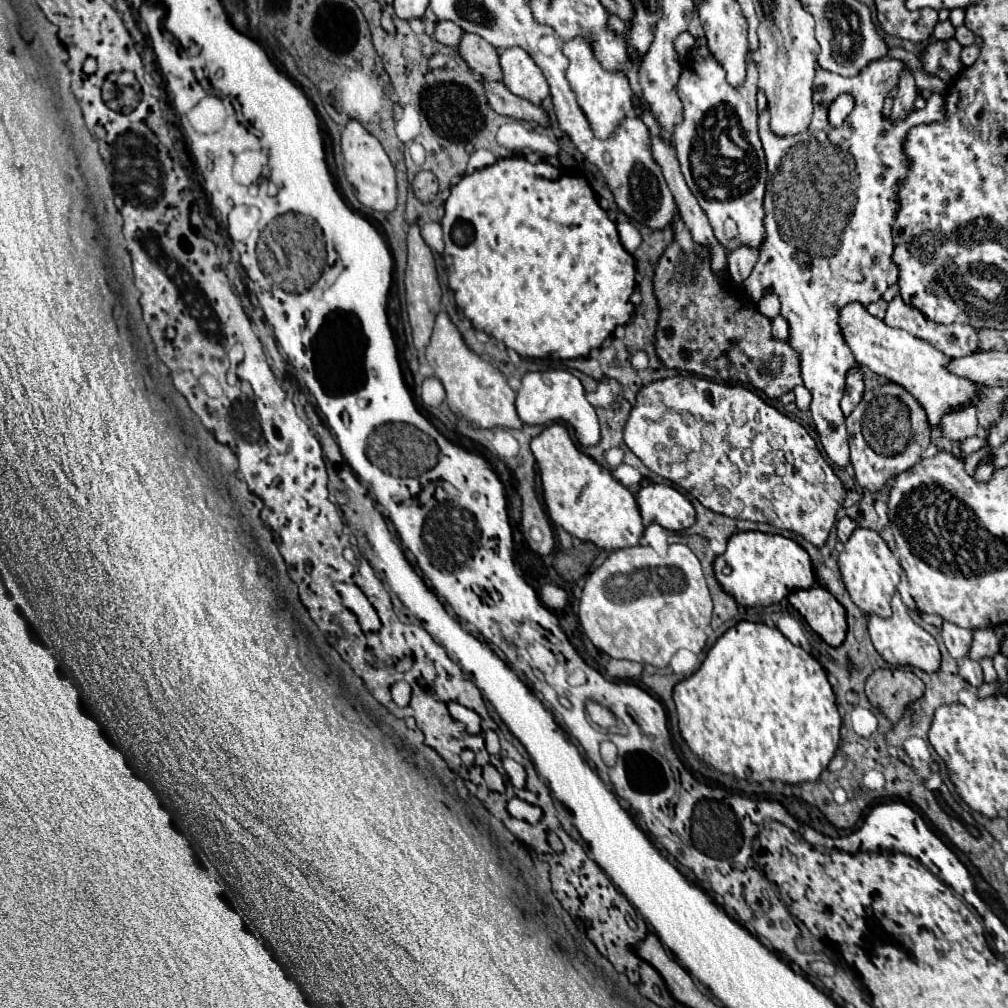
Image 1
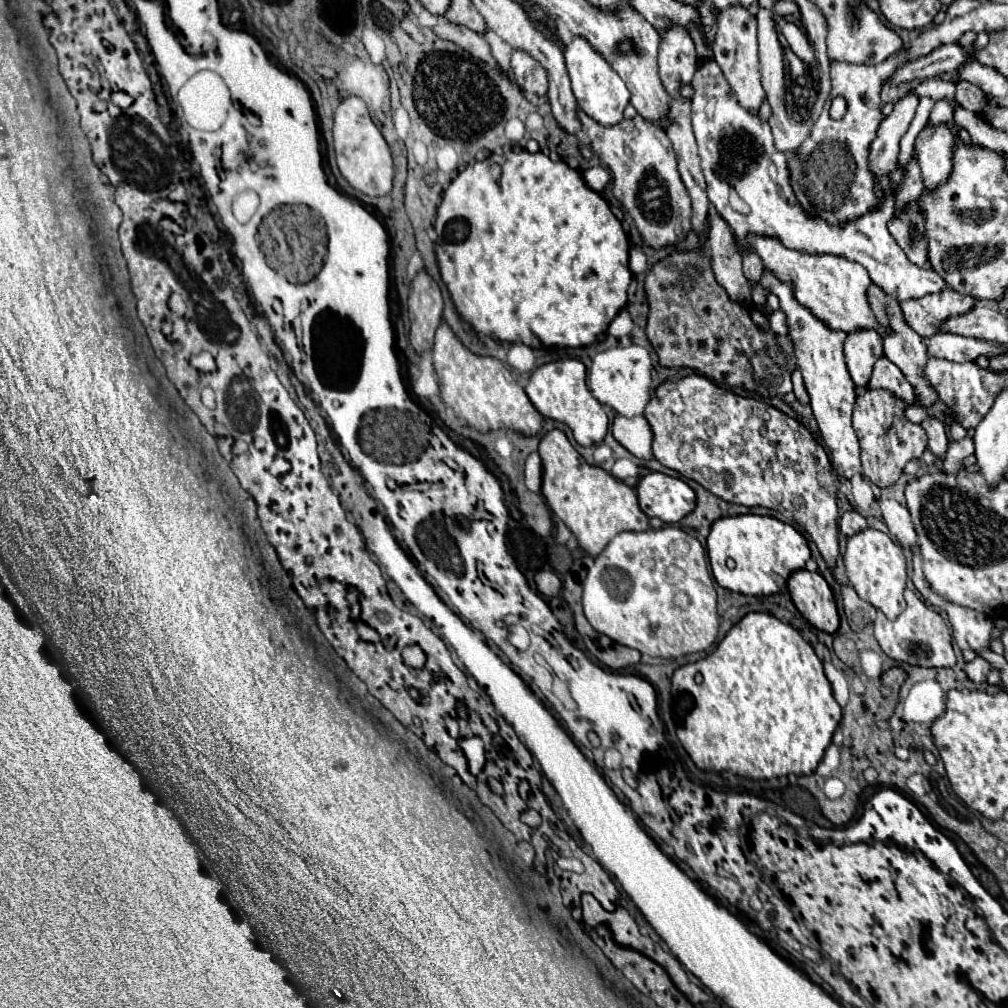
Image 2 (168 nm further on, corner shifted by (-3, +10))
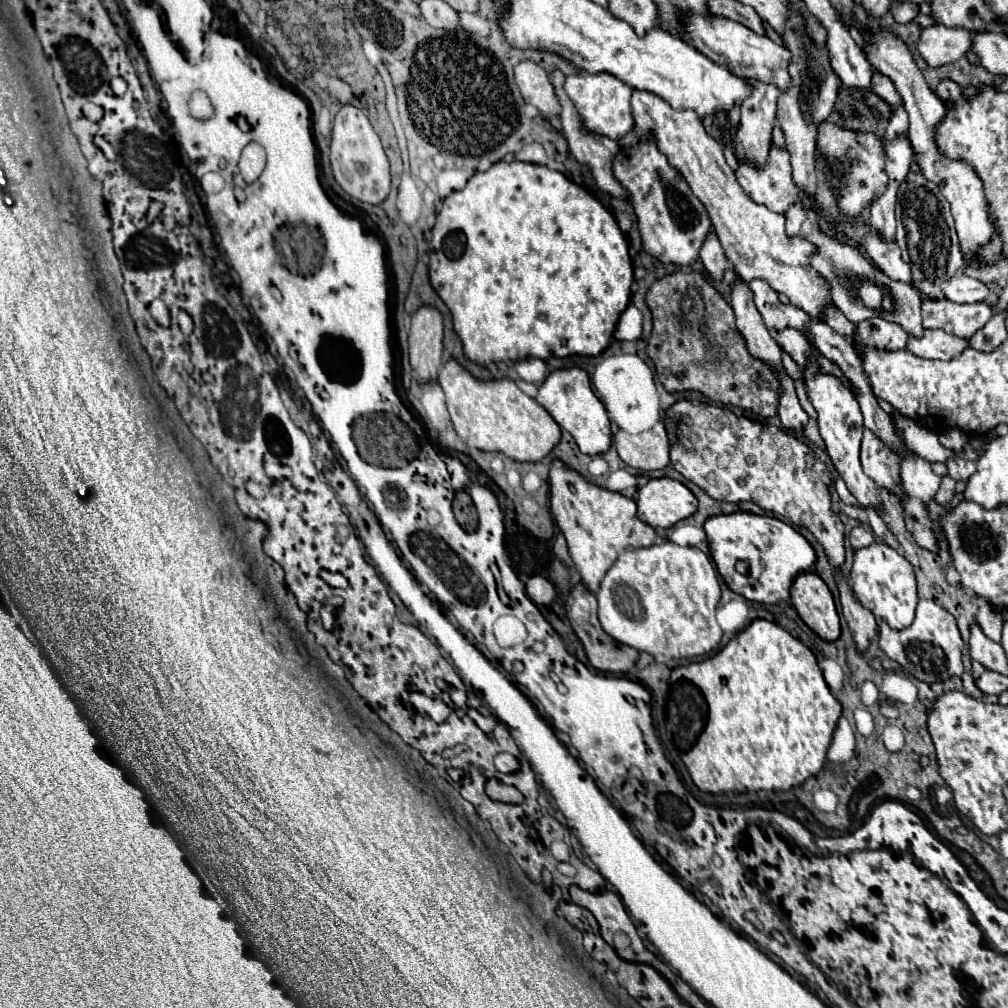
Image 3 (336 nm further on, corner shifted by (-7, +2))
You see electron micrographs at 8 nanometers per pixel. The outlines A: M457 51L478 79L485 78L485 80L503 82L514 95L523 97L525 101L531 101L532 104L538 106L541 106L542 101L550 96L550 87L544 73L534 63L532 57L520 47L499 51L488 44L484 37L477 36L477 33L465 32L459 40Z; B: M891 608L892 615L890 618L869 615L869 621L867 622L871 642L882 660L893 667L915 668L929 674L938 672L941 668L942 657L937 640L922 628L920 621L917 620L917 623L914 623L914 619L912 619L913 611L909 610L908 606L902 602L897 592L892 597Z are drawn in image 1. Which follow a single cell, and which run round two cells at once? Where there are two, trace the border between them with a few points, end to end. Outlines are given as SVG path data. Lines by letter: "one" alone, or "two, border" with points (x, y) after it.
A: two, border (500, 51), (498, 53), (498, 63), (503, 81)
B: one

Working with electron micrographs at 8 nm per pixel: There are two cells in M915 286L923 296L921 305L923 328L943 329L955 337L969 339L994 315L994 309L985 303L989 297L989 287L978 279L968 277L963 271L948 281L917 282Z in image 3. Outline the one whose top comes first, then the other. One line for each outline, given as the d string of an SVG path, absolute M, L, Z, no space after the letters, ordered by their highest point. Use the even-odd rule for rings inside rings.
M963 271L948 281L917 282L915 286L926 299L948 299L959 304L985 302L989 297L989 287L978 279L968 277Z
M922 298L923 328L943 329L961 339L969 339L986 325L994 309L985 302L972 304L954 303L948 299Z

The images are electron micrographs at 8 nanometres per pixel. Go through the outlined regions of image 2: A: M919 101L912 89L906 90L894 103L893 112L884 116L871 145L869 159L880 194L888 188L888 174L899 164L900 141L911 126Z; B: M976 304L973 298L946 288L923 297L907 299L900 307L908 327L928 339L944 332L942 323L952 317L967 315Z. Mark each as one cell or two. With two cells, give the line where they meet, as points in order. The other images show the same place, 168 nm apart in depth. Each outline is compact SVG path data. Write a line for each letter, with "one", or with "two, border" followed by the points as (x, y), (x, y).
A: one
B: one

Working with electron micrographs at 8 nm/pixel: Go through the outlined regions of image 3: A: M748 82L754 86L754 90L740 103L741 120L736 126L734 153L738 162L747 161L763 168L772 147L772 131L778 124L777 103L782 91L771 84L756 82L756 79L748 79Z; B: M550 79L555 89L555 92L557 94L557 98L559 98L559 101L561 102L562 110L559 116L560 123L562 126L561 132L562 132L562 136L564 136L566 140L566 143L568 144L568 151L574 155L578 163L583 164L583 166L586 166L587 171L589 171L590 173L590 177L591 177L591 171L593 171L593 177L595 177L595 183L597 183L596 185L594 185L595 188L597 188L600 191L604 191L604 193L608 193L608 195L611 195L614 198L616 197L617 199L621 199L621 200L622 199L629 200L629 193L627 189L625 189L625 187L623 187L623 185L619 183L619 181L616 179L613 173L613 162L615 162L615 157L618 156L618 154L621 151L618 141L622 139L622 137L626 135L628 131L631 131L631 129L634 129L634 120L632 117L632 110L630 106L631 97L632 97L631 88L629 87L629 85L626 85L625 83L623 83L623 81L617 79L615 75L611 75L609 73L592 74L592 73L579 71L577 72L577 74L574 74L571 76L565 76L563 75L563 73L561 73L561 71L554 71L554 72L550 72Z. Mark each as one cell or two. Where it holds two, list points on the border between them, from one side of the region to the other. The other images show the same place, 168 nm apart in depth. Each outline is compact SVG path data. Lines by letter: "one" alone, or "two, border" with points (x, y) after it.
A: one
B: two, border (566, 76), (563, 90), (572, 102), (582, 128), (586, 132), (595, 132), (617, 141)

